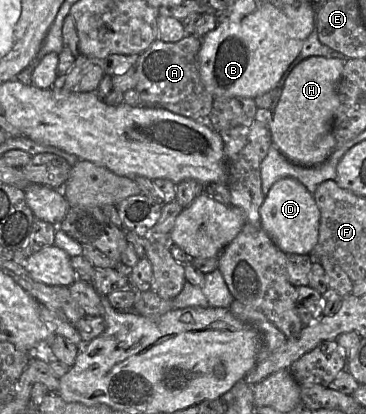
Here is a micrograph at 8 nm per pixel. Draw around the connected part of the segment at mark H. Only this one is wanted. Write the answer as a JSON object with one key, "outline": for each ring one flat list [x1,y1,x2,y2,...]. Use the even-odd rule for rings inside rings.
{"outline":[[310,56,287,77,268,125,273,145,292,163,303,167,323,164,336,149,332,126,338,109,337,85,345,60]]}

